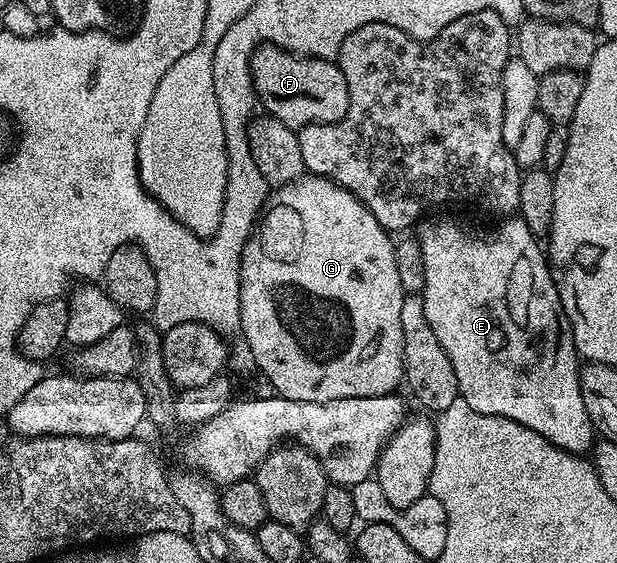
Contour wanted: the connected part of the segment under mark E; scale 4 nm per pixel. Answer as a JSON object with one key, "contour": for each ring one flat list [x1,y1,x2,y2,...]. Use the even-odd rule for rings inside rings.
{"contour":[[510,215,499,220,495,229,487,233,473,233,454,221,429,221,423,220,417,226,416,236,420,243,420,251,424,251,424,287,420,294,424,303,424,315,428,315,428,323,432,323,432,331,436,339,440,339,440,347,444,347,444,355,448,355,448,363,452,363,452,371,456,371,456,383,458,384,458,395,464,398,472,411,480,411,484,415,496,415,504,419,512,419,548,439,556,447,560,447,566,453,575,455,586,455,593,450,596,444,596,430,590,421,588,407,584,407,584,398,580,396,580,379,578,370,580,358,578,348,574,345,574,333,570,330,570,324,566,313,560,303,558,288,554,282,554,276,550,274,550,263,547,254,540,246,539,238,524,223,521,216]]}

